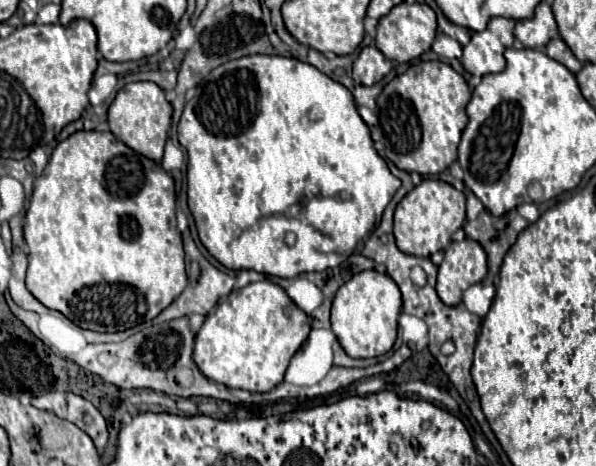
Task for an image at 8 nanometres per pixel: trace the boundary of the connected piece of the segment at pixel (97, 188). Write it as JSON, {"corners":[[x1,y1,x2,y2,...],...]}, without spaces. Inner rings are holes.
{"corners":[[77,131,65,141,61,141,45,167,45,171,35,179,35,189,31,197,29,211,25,215,25,241,29,245,29,269,27,269,27,289,33,293,37,301,45,307,63,313,81,329,89,331,125,331,145,321,155,319,163,309,167,309,173,299,185,289,187,273,185,273,185,259,183,259,183,243,181,233,175,221,175,185,173,177,163,171,163,167,133,149,129,149,123,141,119,141,113,133,99,133,99,131]]}

